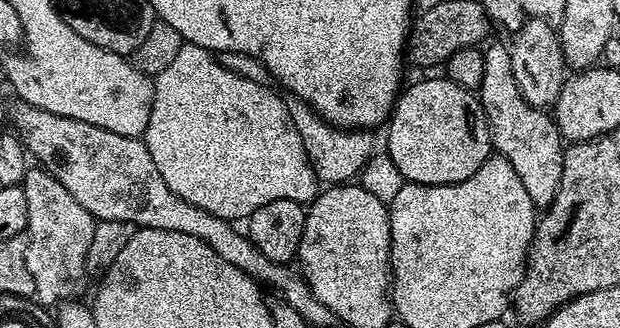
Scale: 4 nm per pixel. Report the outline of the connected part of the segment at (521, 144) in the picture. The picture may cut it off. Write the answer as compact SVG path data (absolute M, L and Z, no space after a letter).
M492 42L484 47L483 84L479 91L481 113L489 122L491 146L500 157L507 160L507 164L511 164L511 168L515 168L533 205L544 208L552 204L555 192L559 192L559 180L563 180L566 143L556 121L542 107L532 106L523 100L519 84L515 84L509 46L506 43Z

